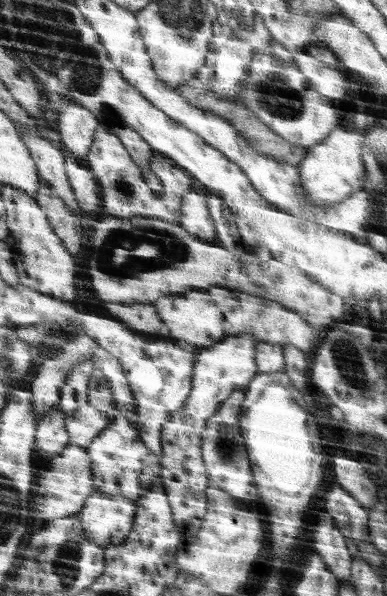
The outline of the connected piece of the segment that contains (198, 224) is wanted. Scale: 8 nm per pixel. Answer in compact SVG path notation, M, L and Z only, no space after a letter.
M198 186L193 187L183 197L183 216L179 222L188 234L204 241L212 240L217 234L217 230L214 230L215 221L211 217L211 211L206 208L206 199Z

